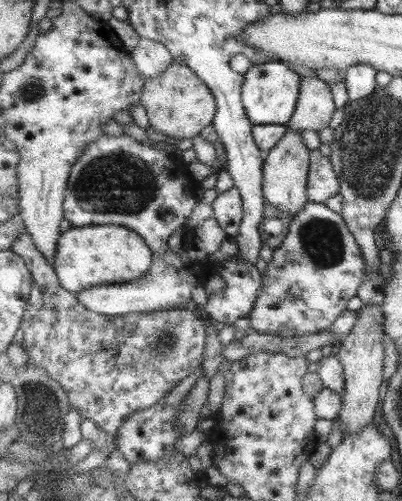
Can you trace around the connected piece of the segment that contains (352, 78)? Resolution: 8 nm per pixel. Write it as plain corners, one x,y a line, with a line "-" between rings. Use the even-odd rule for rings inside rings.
357,63
347,68
345,82
349,93
350,104
357,104
377,92
377,69
367,63

